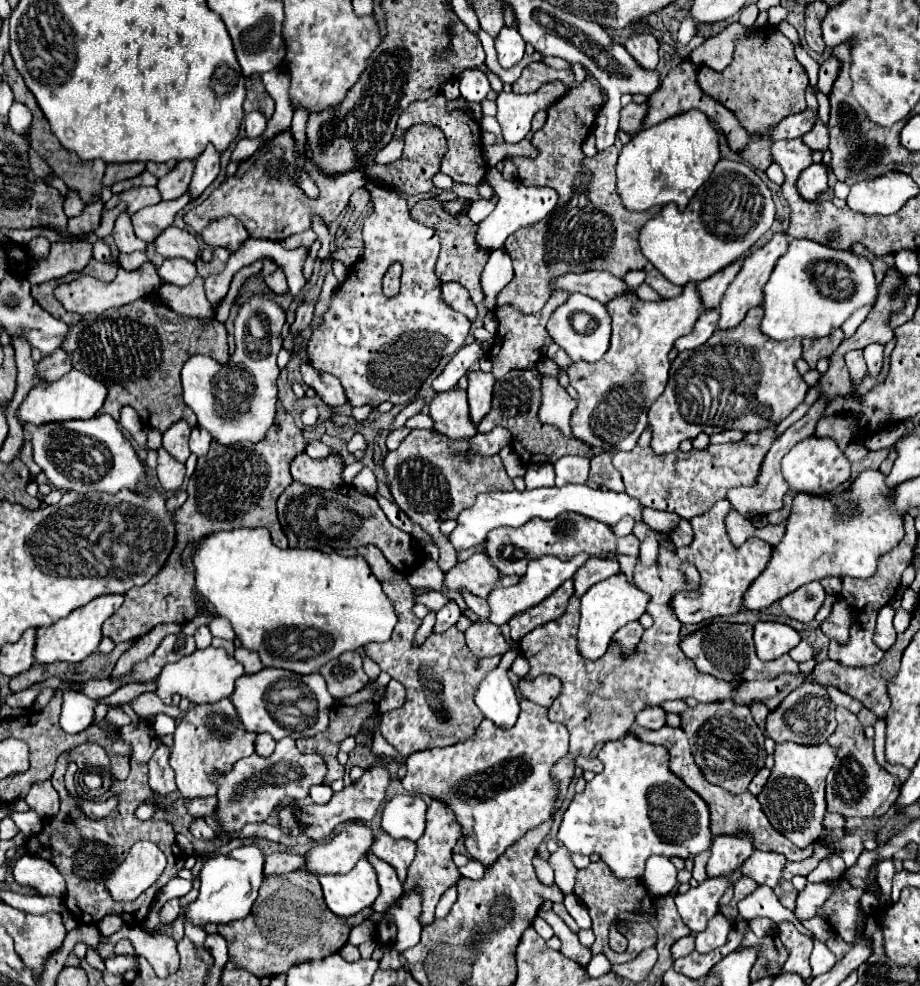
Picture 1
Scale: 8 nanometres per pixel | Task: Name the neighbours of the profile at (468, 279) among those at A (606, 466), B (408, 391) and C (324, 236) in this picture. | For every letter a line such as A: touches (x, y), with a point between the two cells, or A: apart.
A: apart
B: touches (432, 230)
C: apart

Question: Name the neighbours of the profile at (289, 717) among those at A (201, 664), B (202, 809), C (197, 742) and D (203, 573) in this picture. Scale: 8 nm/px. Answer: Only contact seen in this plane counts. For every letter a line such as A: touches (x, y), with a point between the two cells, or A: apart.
A: touches (234, 684)
B: apart
C: touches (239, 717)
D: touches (291, 670)

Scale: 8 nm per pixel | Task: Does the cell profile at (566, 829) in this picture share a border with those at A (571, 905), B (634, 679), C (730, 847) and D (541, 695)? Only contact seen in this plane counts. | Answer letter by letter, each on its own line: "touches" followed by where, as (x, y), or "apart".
A: apart
B: touches (617, 739)
C: touches (711, 842)
D: apart

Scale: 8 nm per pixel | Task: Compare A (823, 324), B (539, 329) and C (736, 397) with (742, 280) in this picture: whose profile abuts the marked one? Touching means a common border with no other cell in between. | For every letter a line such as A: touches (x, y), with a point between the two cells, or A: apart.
A: touches (772, 271)
B: apart
C: touches (742, 319)

